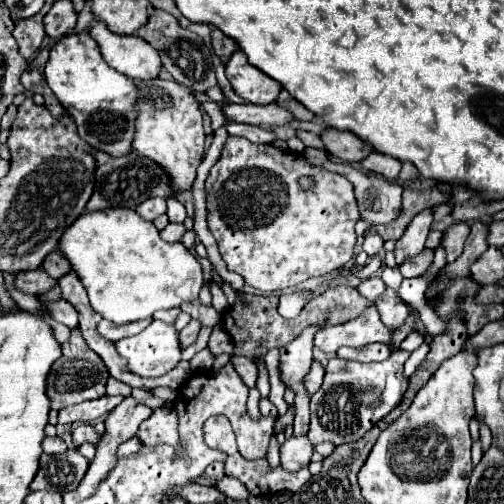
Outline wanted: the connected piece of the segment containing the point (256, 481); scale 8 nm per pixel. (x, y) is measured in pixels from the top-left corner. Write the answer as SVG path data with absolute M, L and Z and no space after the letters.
M263 458L243 460L243 468L225 468L225 476L243 482L251 496L269 496L281 492L297 492L311 478L311 472L307 464L297 472L287 472L281 466L271 468L269 462Z

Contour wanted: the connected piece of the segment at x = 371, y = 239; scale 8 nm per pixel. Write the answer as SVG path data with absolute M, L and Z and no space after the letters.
M369 232L365 234L365 242L363 242L363 250L369 254L369 256L375 256L379 252L379 248L383 246L383 238L375 232Z

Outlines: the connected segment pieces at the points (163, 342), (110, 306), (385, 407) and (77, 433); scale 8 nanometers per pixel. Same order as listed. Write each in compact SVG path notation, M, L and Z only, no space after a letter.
M153 320L143 332L117 342L117 350L129 362L129 370L143 378L163 376L181 362L179 332L173 324Z
M135 210L83 212L61 236L59 250L81 278L93 310L115 324L151 318L157 310L191 302L203 288L203 272L197 256L181 242L169 244L161 240L153 222L143 220Z
M395 350L387 360L371 362L371 364L343 360L343 358L331 358L325 366L323 386L311 398L309 440L313 444L325 442L325 440L329 440L333 444L349 444L349 442L357 442L357 438L363 438L365 432L369 432L381 420L381 416L385 418L395 406L399 406L399 402L409 386L407 378L403 376L403 364L407 358L409 358L409 352L405 352L405 350Z
M77 426L77 428L73 430L73 444L75 444L75 448L79 448L79 446L85 444L85 442L97 446L99 440L101 440L101 436L95 432L93 426Z

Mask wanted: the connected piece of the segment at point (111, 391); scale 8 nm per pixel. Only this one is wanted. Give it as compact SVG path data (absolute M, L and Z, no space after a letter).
M109 378L109 382L107 382L107 394L109 394L109 396L117 396L117 394L121 394L121 396L131 396L131 388L129 388L127 384L115 380L115 378Z

